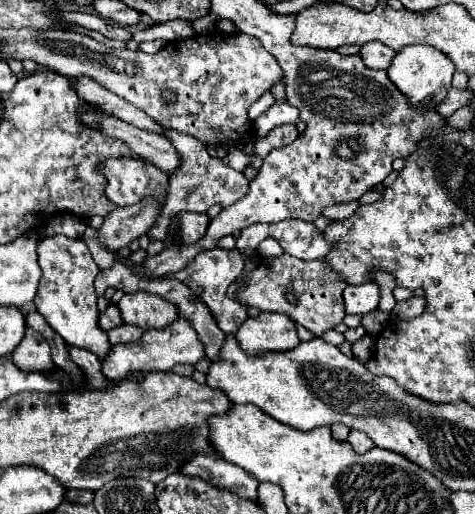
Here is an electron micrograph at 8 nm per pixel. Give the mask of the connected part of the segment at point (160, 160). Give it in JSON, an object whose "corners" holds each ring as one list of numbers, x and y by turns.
{"corners":[[81,112,81,120,89,124,89,128,101,128,105,136,113,136,127,144,131,152,135,152,145,162,153,162,161,172,169,174,177,164,181,164,181,156,177,156,173,144,165,136,139,130,131,124,125,124,113,116,101,116,101,112]]}

